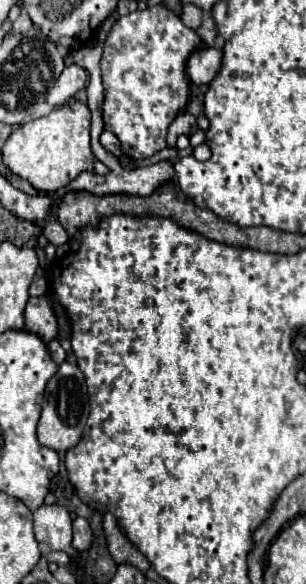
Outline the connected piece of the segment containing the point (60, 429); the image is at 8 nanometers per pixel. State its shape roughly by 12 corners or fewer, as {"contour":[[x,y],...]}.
{"contour":[[60,364],[48,380],[40,444],[62,452],[82,438],[84,374]]}

